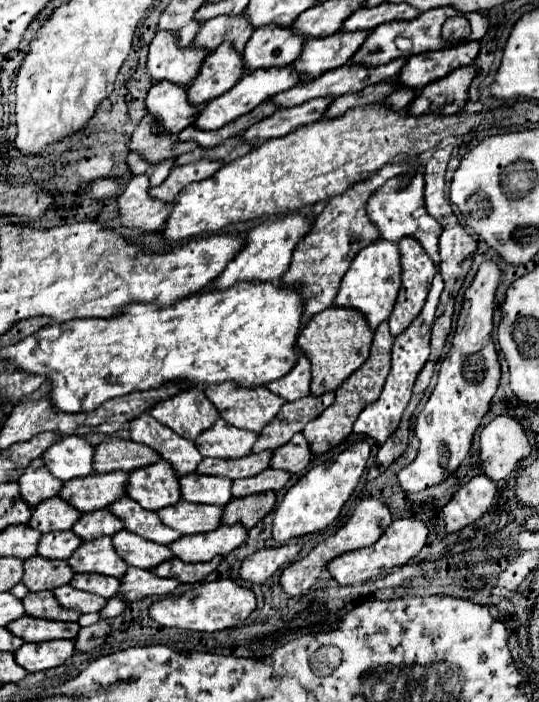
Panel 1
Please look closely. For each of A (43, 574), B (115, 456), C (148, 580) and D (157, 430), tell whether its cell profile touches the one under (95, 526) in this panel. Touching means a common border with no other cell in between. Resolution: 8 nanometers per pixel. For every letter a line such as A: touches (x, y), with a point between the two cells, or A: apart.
A: apart
B: apart
C: apart
D: apart

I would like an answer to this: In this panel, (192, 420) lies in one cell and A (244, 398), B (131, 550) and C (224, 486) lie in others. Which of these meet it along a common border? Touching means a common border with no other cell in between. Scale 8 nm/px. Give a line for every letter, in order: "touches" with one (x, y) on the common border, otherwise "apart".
A: touches (211, 402)
B: apart
C: apart

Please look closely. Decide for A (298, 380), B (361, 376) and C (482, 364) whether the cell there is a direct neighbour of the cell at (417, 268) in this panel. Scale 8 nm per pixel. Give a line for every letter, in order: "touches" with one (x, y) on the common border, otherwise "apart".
A: apart
B: touches (389, 328)
C: apart

